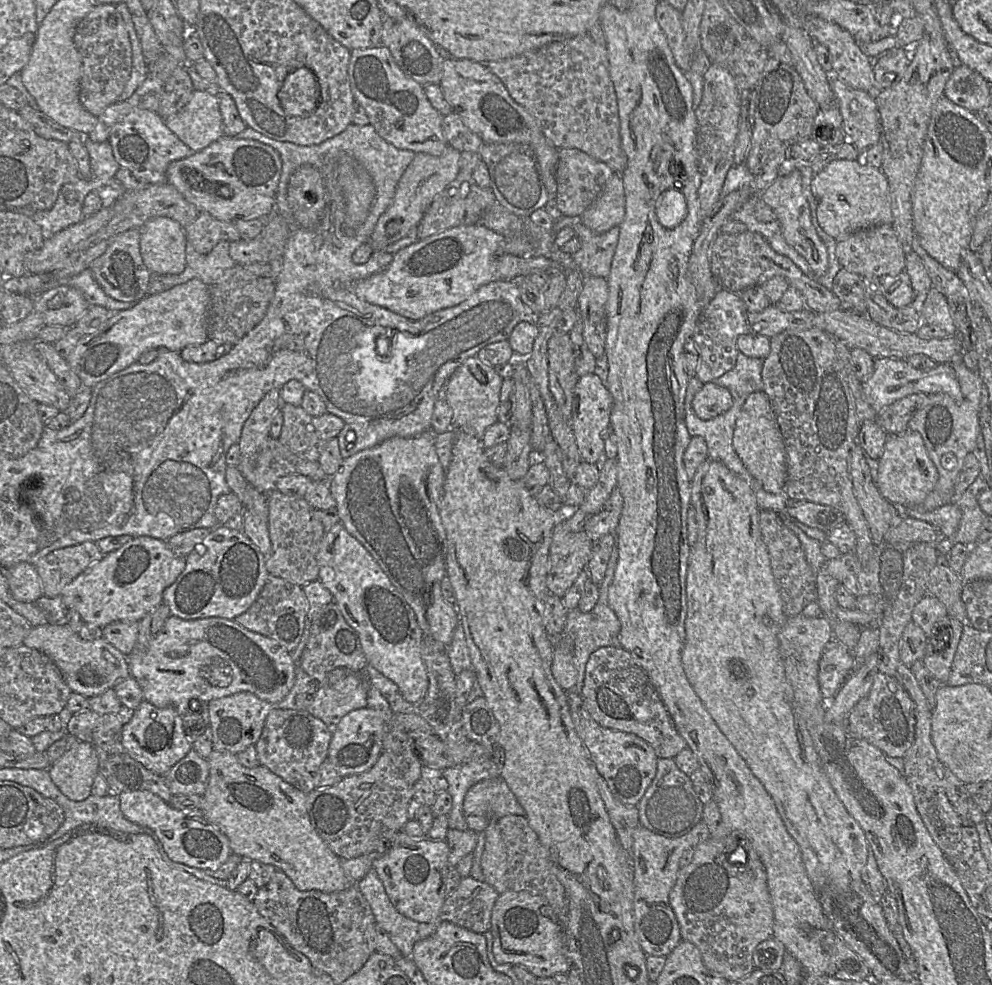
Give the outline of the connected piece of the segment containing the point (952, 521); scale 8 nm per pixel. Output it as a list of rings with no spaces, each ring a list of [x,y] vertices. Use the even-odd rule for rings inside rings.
[[[953,501],[931,511],[920,507],[903,508],[902,517],[928,522],[938,529],[942,538],[952,540],[959,527],[962,511]]]

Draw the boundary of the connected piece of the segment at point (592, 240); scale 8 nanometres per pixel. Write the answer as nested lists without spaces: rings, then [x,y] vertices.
[[[562,216],[554,220],[552,232],[556,235],[564,227],[572,228],[580,242],[580,248],[572,258],[582,276],[607,278],[618,242],[619,227],[595,233],[583,224],[580,216]]]

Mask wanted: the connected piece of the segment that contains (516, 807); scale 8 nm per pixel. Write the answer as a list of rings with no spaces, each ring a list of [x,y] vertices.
[[[500,776],[485,779],[474,784],[467,791],[464,797],[462,810],[468,829],[478,833],[477,844],[472,853],[473,864],[470,871],[470,876],[479,882],[484,882],[484,875],[481,869],[481,857],[485,845],[484,830],[491,821],[498,821],[505,815],[513,814],[518,816],[525,816],[525,810],[519,804],[506,782]]]

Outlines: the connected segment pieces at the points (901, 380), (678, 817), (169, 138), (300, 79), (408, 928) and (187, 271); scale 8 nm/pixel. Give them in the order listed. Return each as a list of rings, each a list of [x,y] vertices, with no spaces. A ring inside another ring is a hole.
[[[874,358],[874,372],[868,381],[862,384],[865,400],[879,414],[894,402],[912,394],[926,395],[944,393],[957,403],[963,396],[959,382],[951,364],[937,364],[933,369],[920,371],[910,366],[907,360],[895,358]]]
[[[658,758],[655,778],[637,805],[639,825],[666,838],[679,838],[702,820],[704,806],[689,776],[677,767],[674,759]]]
[[[133,109],[111,129],[108,141],[120,167],[129,169],[136,177],[150,184],[167,183],[166,171],[173,161],[186,158],[194,153],[168,127],[155,112]]]
[[[299,68],[286,76],[277,94],[280,105],[289,116],[307,117],[317,107],[320,89],[315,74]]]
[[[373,868],[355,885],[369,904],[377,927],[388,934],[403,957],[411,958],[414,945],[437,930],[439,922],[420,923],[400,914]]]
[[[220,241],[208,254],[198,253],[194,247],[186,243],[186,267],[176,275],[161,275],[164,289],[186,283],[197,278],[209,286],[222,272],[236,263],[229,255],[230,241]]]

